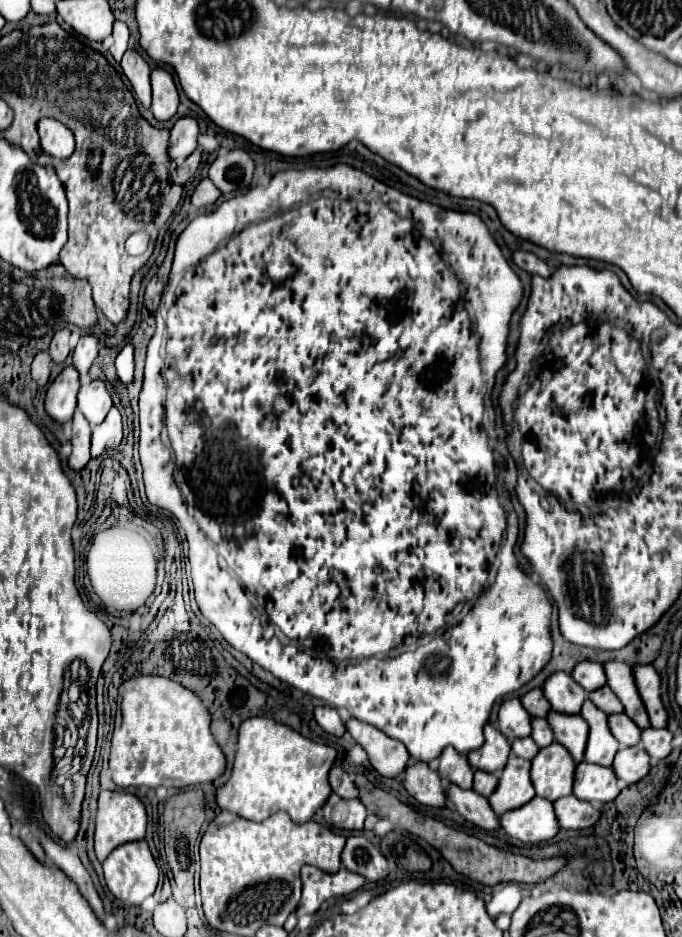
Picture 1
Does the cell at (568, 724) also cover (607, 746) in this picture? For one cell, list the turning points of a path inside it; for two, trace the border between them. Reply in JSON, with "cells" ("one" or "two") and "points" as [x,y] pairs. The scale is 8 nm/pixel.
{"cells":"two","points":[[580,714],[582,717],[584,717],[584,719],[588,722],[589,725],[589,737],[587,745],[585,746],[584,755],[585,762]]}

